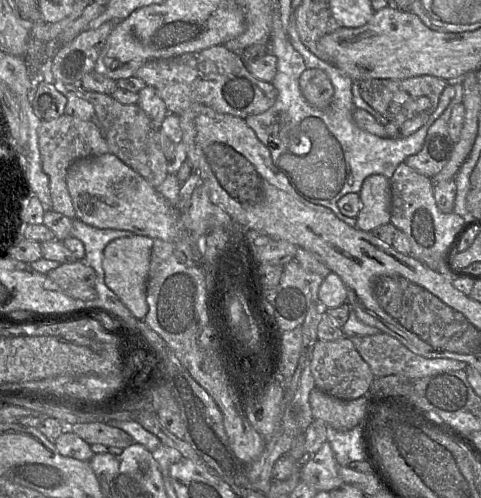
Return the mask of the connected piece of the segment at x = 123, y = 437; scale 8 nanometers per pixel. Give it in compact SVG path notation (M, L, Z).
M76 423L72 426L72 433L79 436L89 445L101 444L106 447L125 449L135 442L125 431L105 423Z

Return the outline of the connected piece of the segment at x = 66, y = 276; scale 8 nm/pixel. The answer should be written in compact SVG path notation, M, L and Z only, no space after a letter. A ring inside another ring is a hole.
M83 260L73 263L63 263L47 273L60 289L75 300L88 302L96 299L96 272Z

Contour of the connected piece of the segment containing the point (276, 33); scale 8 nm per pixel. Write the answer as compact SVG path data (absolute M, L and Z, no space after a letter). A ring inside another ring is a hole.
M278 2L268 50L277 58L277 73L271 82L277 90L277 98L267 111L248 116L246 124L269 149L273 163L286 175L293 190L302 199L330 209L339 220L355 227L356 218L344 216L338 209L338 200L348 193L359 193L364 179L372 174L381 174L390 179L400 163L421 150L429 127L445 111L455 95L454 81L450 81L444 88L437 107L421 128L402 139L379 137L356 125L352 117L355 109L352 79L333 64L319 59L304 45L294 14L289 21L288 35L281 29ZM307 68L323 70L333 84L334 94L326 109L313 107L301 93L299 78Z

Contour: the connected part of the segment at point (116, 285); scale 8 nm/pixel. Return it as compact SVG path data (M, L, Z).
M132 235L111 241L104 249L103 269L106 286L139 320L148 312L146 302L150 256L154 240L148 236Z

